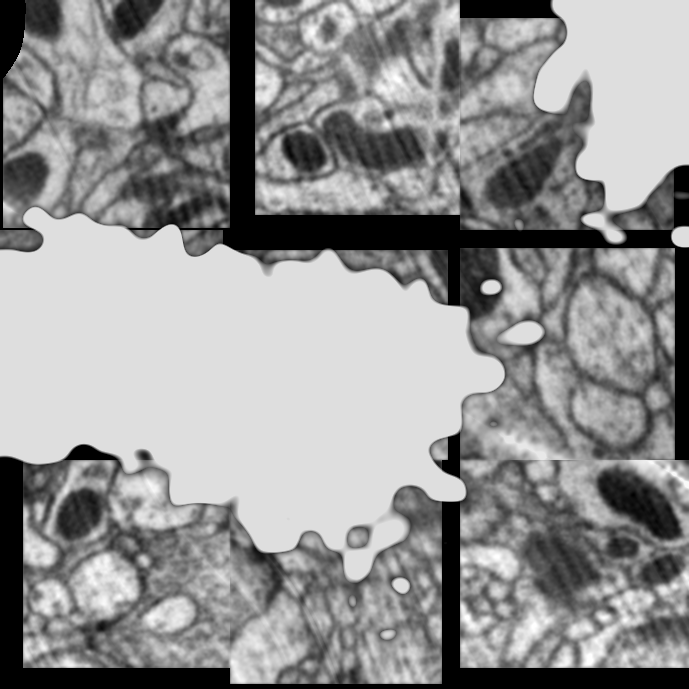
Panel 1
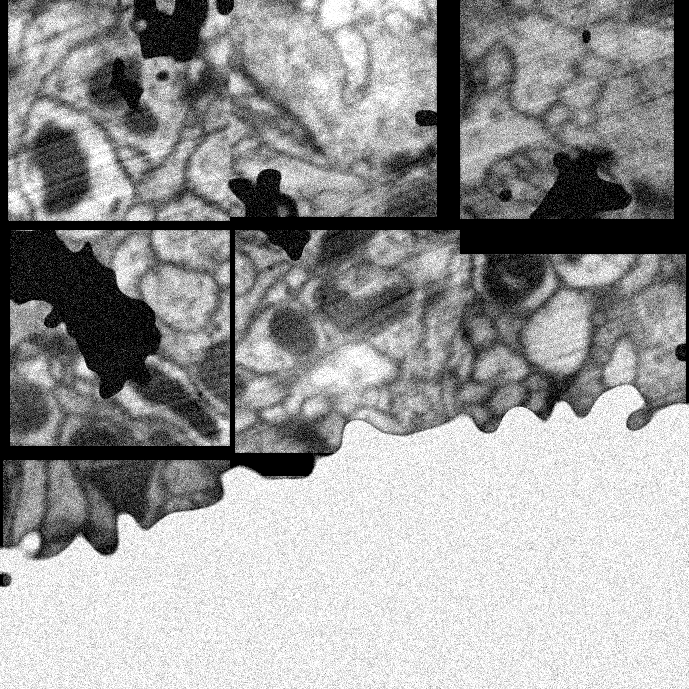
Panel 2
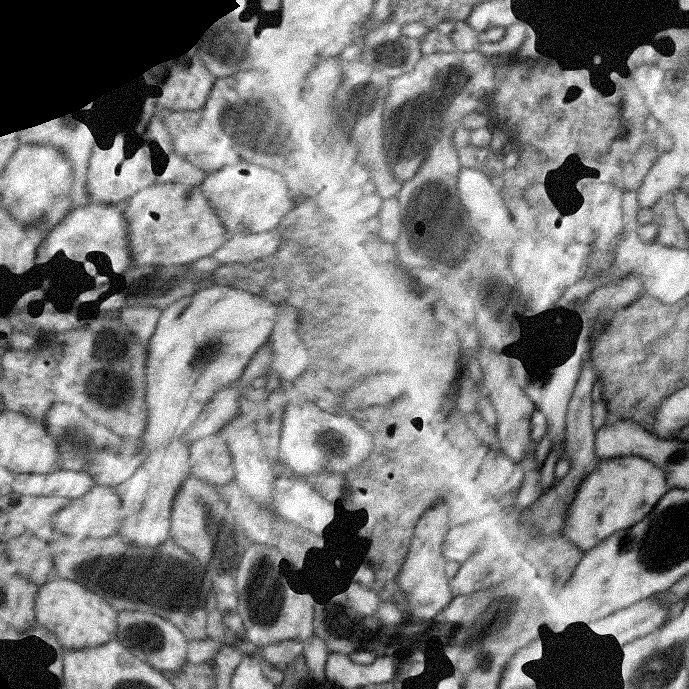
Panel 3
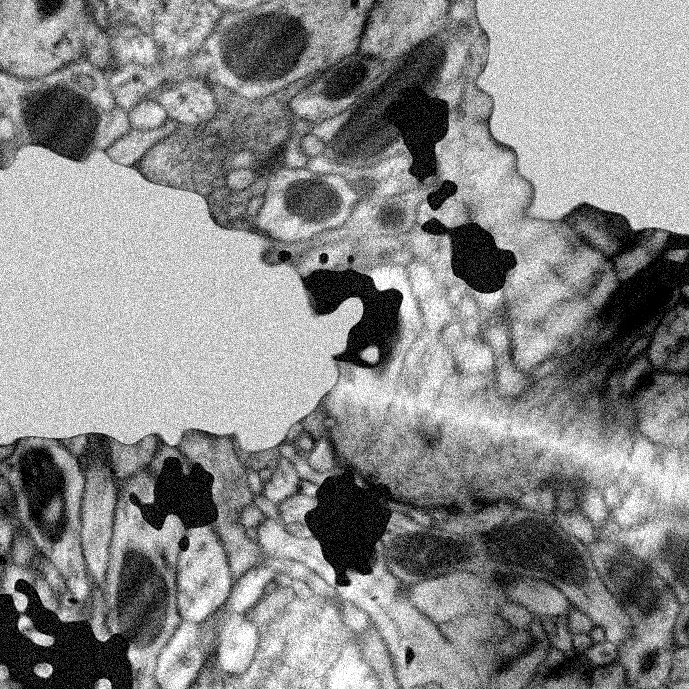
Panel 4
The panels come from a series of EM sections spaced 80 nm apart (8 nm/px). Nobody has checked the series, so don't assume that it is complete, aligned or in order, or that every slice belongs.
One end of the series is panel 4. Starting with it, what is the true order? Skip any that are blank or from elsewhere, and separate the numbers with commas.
4, 3, 2, 1

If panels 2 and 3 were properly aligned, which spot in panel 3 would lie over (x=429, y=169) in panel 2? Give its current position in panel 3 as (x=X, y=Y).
(x=401, y=248)

